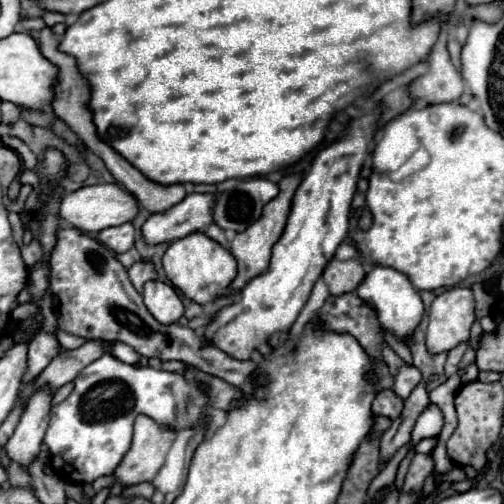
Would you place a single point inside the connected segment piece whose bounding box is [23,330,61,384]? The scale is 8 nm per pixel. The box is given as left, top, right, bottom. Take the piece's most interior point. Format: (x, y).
(44, 347)

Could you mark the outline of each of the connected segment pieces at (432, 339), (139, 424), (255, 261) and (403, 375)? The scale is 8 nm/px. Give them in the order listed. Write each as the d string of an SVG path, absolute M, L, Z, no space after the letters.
M451 288L439 294L431 304L427 348L439 354L469 340L469 330L475 322L475 300L471 288Z
M137 416L131 450L113 472L115 484L129 488L135 484L153 482L159 468L165 464L165 456L175 436L177 434L173 430L157 426L151 418Z
M299 172L283 174L283 178L279 180L279 196L263 206L263 216L255 224L251 224L251 228L245 228L243 232L239 232L233 238L233 242L231 242L231 254L235 256L235 260L239 264L239 274L233 280L233 284L231 284L231 292L241 290L251 278L255 278L255 276L259 276L259 274L263 274L267 270L269 258L271 258L271 248L273 248L273 244L283 234L283 228L285 228L285 222L287 222L289 210L291 210L291 200L293 200L293 194L295 194L295 190L297 190L299 184L301 184L301 174Z
M405 364L405 366L399 370L399 374L395 376L393 392L405 400L405 398L411 394L411 390L419 384L419 380L421 380L421 372L419 372L415 366L407 366L407 364Z

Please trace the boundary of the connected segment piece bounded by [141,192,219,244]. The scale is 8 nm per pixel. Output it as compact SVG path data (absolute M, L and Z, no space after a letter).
M219 192L189 194L183 202L179 202L171 210L163 214L153 214L141 226L145 242L161 244L205 230L205 226L213 222L211 208L215 208L215 196L219 196Z

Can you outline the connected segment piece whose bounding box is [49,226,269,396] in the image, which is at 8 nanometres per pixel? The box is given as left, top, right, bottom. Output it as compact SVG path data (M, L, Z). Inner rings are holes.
M59 226L57 242L49 256L49 268L55 306L53 310L61 330L83 336L87 340L125 342L145 358L181 360L193 368L199 368L205 374L217 376L233 384L245 396L253 396L255 388L269 384L267 376L257 374L263 360L233 360L219 348L203 346L201 338L191 328L183 328L179 324L159 324L147 312L141 294L133 288L127 270L119 264L115 252L101 242L85 236L83 232L71 226Z

